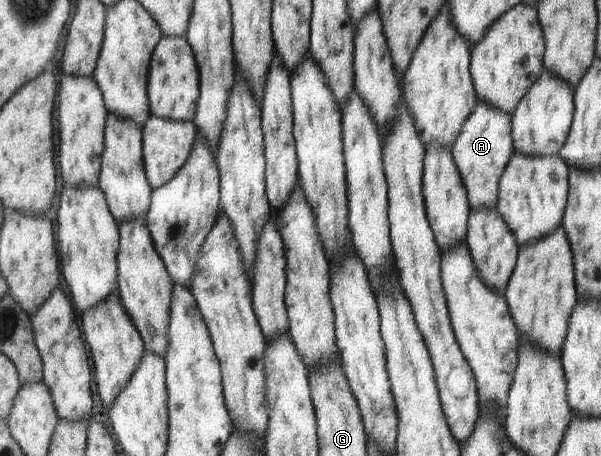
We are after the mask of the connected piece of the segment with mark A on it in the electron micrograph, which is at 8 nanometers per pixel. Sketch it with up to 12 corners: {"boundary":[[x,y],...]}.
{"boundary":[[479,98],[452,154],[472,211],[497,208],[512,115]]}

